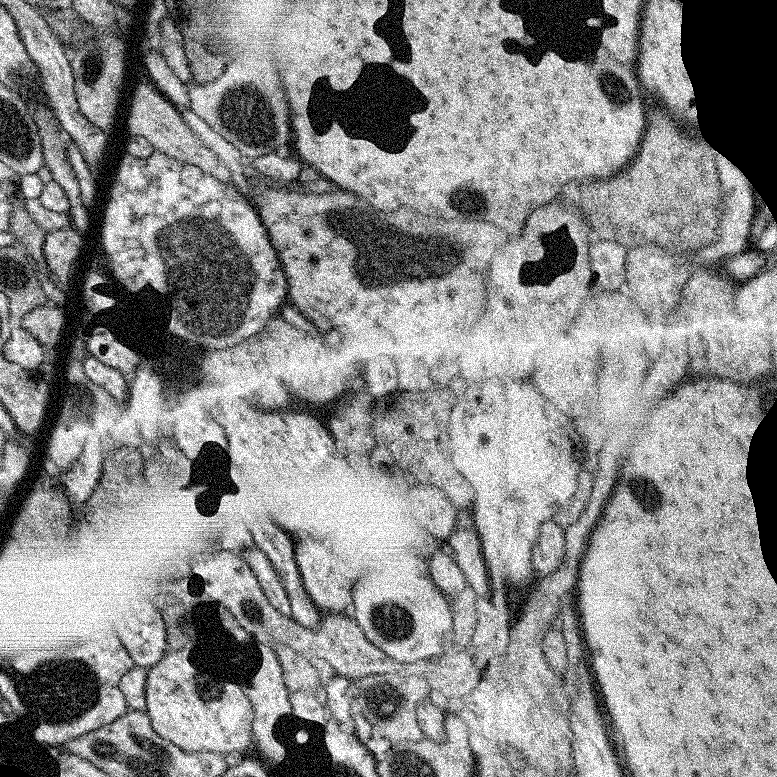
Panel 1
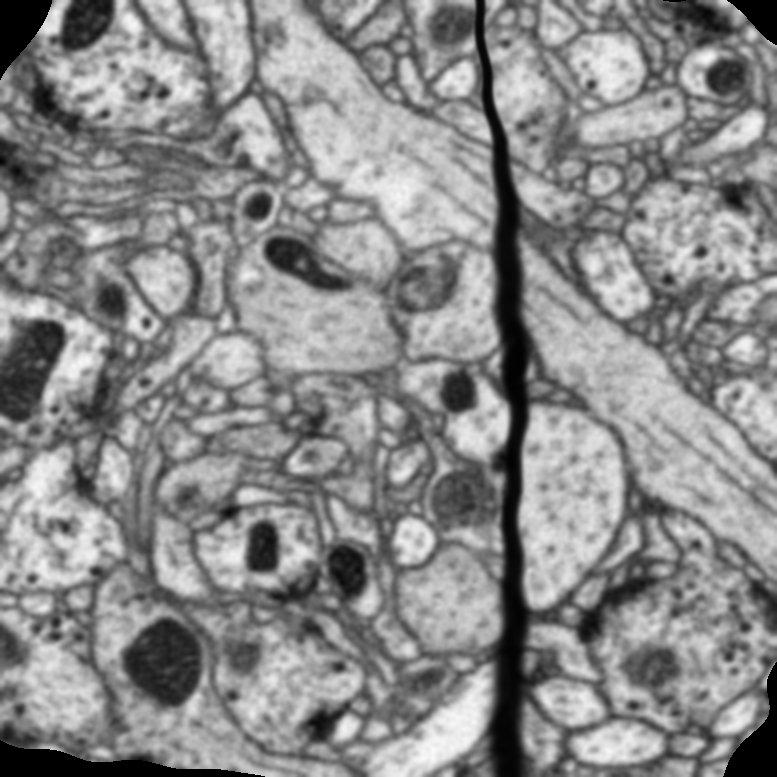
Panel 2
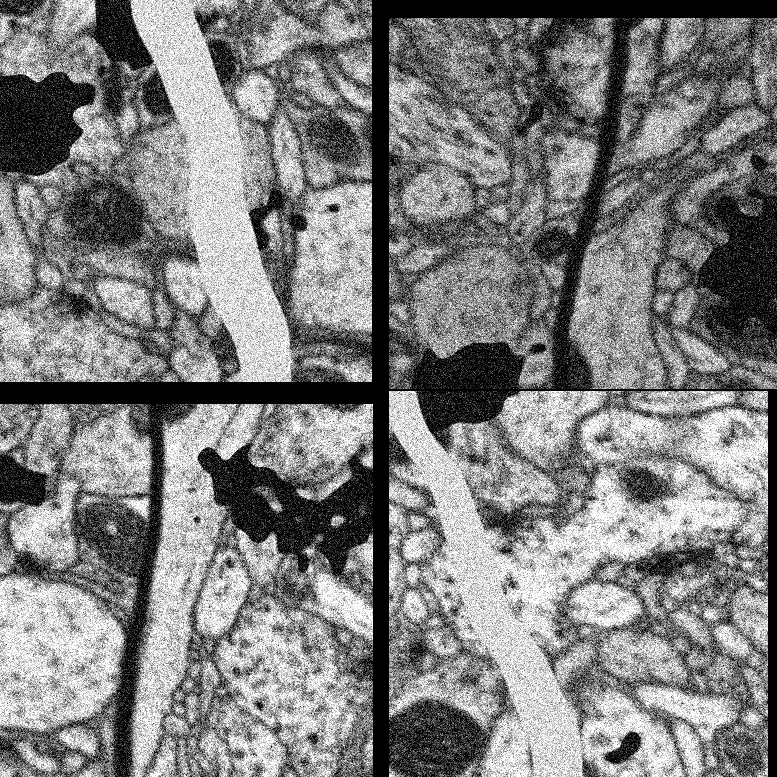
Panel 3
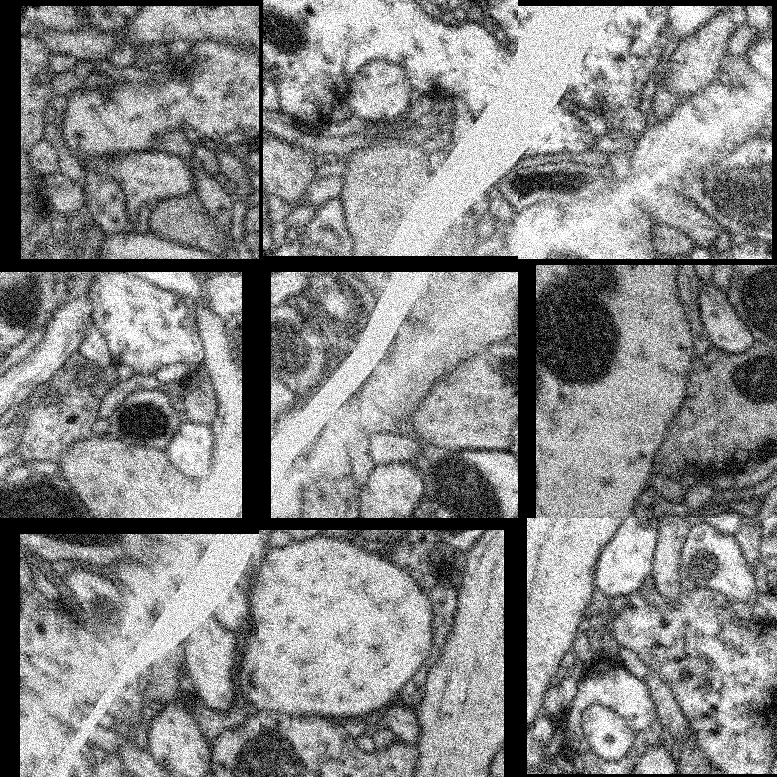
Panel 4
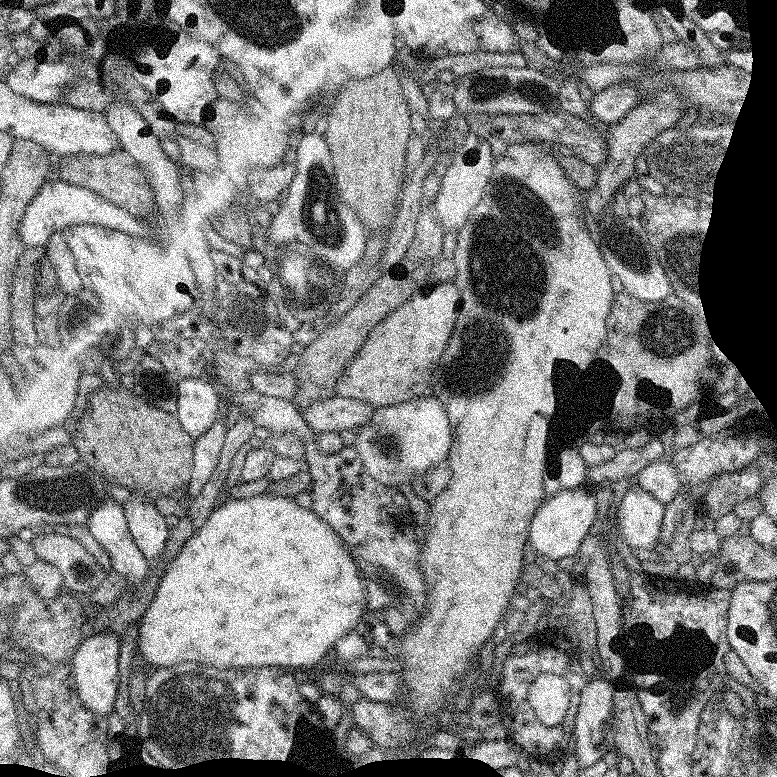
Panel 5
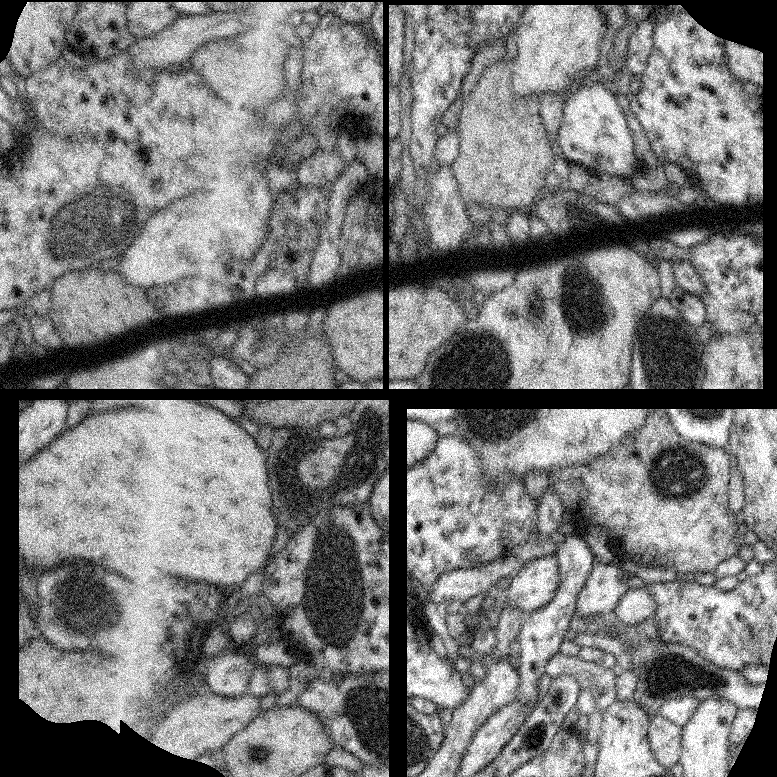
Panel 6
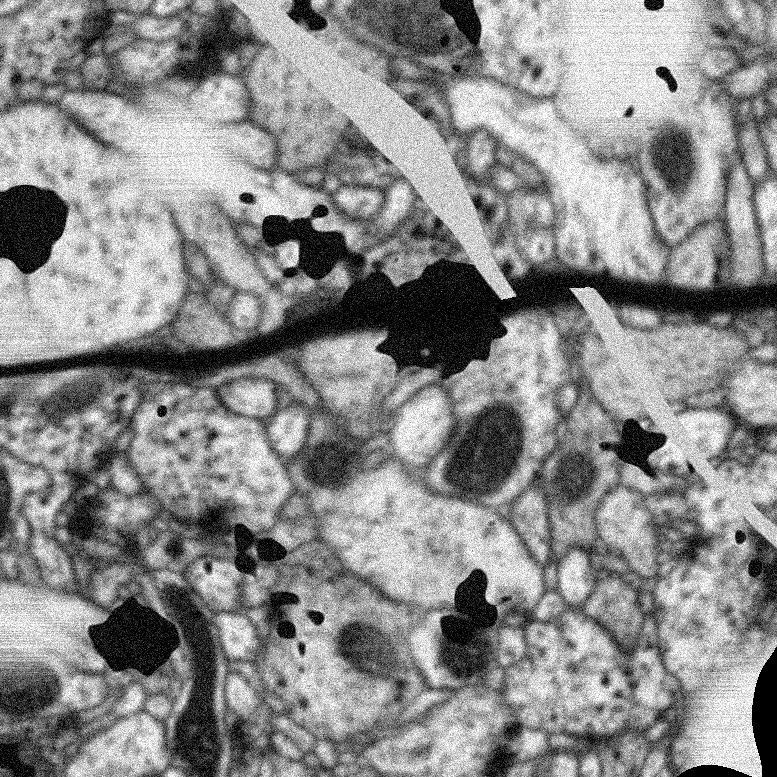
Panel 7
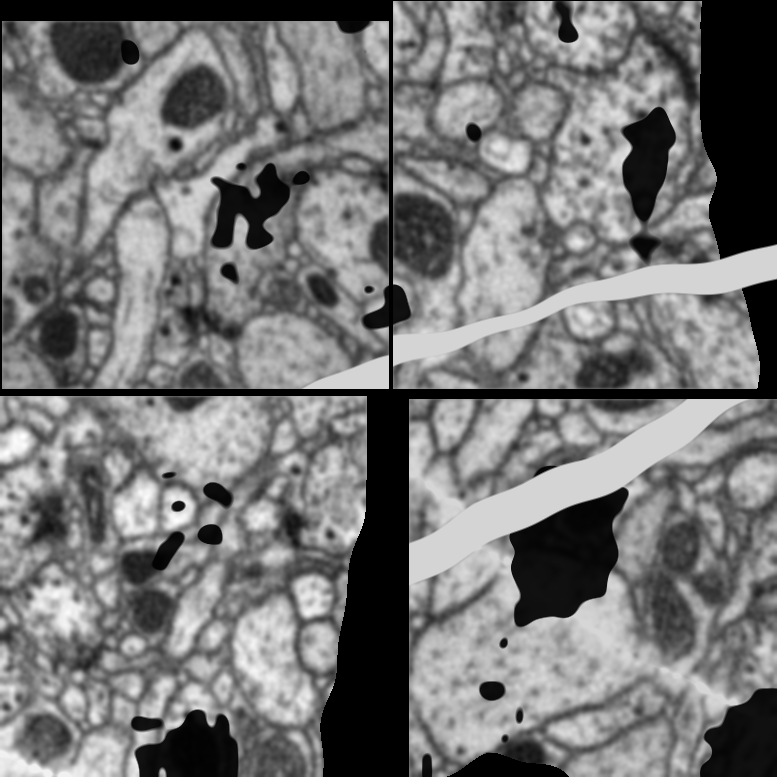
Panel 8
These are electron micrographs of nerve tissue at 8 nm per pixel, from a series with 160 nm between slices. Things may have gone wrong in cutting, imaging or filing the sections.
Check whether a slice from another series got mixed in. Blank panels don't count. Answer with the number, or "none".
1

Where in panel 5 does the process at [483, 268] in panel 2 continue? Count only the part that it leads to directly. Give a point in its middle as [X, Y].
[396, 359]

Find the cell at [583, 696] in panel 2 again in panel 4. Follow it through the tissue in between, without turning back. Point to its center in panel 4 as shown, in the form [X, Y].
[211, 646]

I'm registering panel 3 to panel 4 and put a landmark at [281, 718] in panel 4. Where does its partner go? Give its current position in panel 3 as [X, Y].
[335, 354]

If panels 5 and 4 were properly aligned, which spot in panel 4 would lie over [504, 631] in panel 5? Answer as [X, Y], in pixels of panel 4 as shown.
[564, 660]

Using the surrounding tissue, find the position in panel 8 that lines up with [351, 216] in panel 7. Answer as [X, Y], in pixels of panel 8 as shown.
[116, 365]

